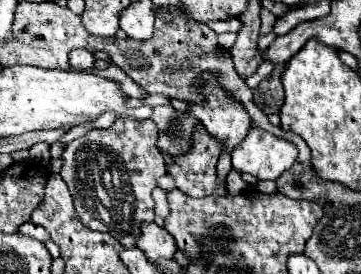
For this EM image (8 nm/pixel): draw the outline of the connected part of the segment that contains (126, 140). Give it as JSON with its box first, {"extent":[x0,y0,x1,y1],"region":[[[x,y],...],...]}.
{"extent":[60,118,166,248],"region":[[[118,118],[108,130],[92,128],[82,138],[70,142],[62,152],[60,176],[70,188],[80,222],[90,230],[114,234],[114,238],[118,238],[118,242],[124,248],[134,248],[138,234],[142,234],[140,224],[154,220],[152,190],[156,188],[156,180],[166,174],[164,156],[156,148],[156,136],[158,136],[158,128],[154,126],[152,120],[140,122],[130,118]]]}

